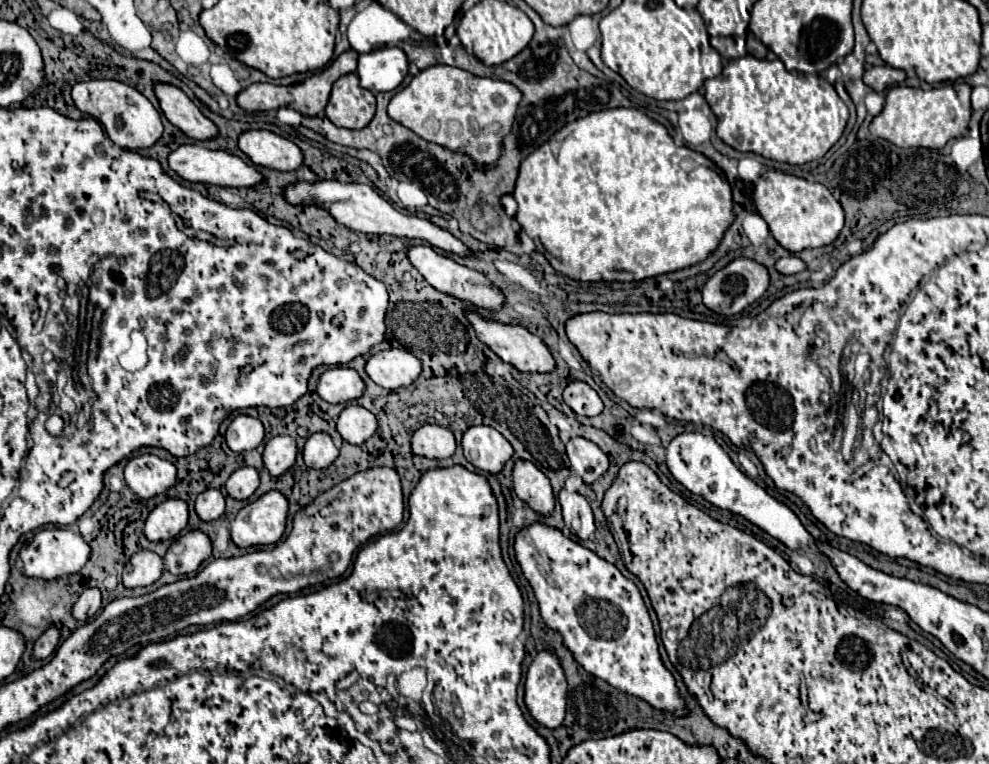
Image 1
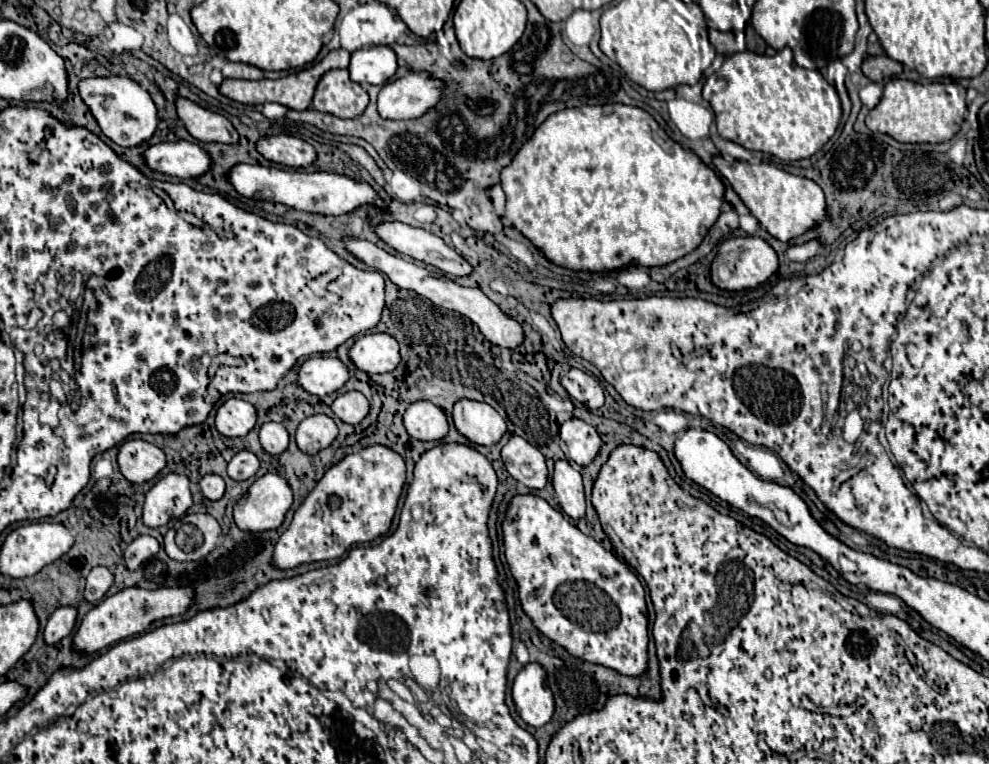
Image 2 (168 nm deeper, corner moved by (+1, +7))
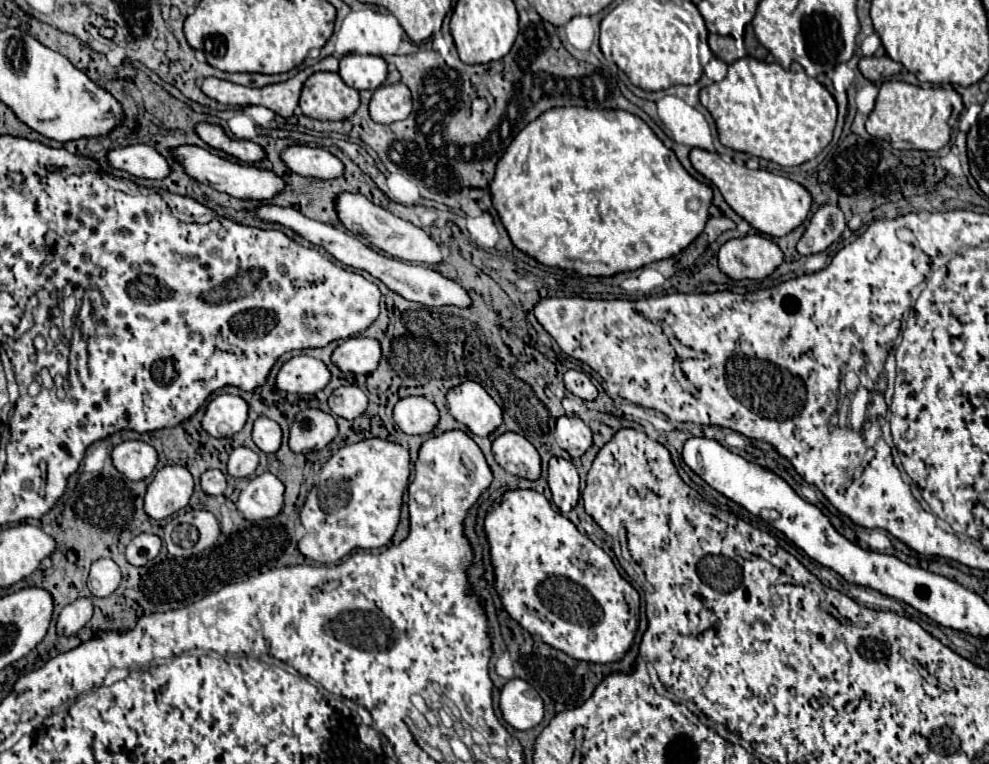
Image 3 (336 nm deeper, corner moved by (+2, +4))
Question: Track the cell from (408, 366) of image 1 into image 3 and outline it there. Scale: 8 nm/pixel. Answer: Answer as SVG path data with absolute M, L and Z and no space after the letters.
M348 338L334 352L332 362L342 372L368 374L374 372L380 362L380 344L372 338Z

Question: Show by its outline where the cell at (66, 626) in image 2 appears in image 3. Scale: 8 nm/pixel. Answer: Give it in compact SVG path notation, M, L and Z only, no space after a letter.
M76 598L76 602L68 604L58 616L58 634L70 636L76 634L88 620L92 618L92 600Z

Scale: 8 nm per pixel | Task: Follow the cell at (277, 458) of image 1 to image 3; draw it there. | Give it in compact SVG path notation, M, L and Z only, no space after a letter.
M256 418L252 428L252 440L262 452L276 452L282 442L282 430L270 418Z

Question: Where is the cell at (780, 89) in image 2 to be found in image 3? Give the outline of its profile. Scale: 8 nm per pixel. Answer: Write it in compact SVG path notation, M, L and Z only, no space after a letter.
M750 56L736 60L728 66L724 80L700 90L700 102L712 114L718 128L718 138L724 146L776 162L780 166L798 166L816 158L830 144L836 126L836 100L816 78L806 76L804 68L796 62L790 70L784 70L780 64L758 62Z

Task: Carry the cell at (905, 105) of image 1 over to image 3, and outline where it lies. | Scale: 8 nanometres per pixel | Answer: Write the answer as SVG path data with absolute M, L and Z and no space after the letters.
M890 80L880 86L876 106L866 120L866 130L874 138L882 138L898 150L940 150L948 144L952 122L958 120L962 110L962 98L950 86L920 88L908 82Z

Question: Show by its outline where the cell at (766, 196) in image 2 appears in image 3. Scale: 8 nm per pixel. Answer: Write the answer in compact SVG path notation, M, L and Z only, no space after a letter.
M700 148L690 150L690 162L698 174L708 178L720 190L722 198L740 218L744 218L750 226L772 238L786 236L788 232L798 228L810 212L812 198L808 190L790 178L766 170L748 170L746 166L736 164L732 158L724 158L716 152Z

